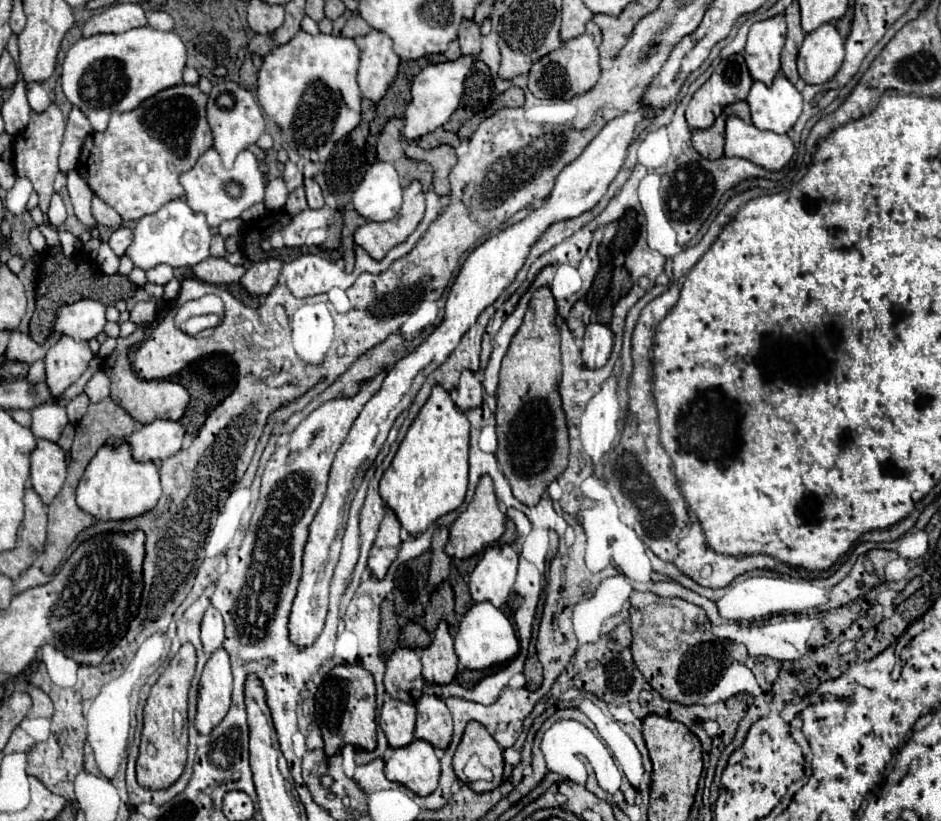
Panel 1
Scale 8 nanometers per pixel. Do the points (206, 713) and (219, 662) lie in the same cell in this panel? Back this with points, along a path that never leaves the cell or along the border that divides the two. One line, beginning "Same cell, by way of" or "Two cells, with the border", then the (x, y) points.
Same cell, by way of (214, 690)

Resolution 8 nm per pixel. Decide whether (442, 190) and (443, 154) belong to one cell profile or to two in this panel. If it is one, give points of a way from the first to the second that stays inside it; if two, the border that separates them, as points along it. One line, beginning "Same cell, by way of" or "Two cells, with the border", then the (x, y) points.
Same cell, by way of (441, 172)

